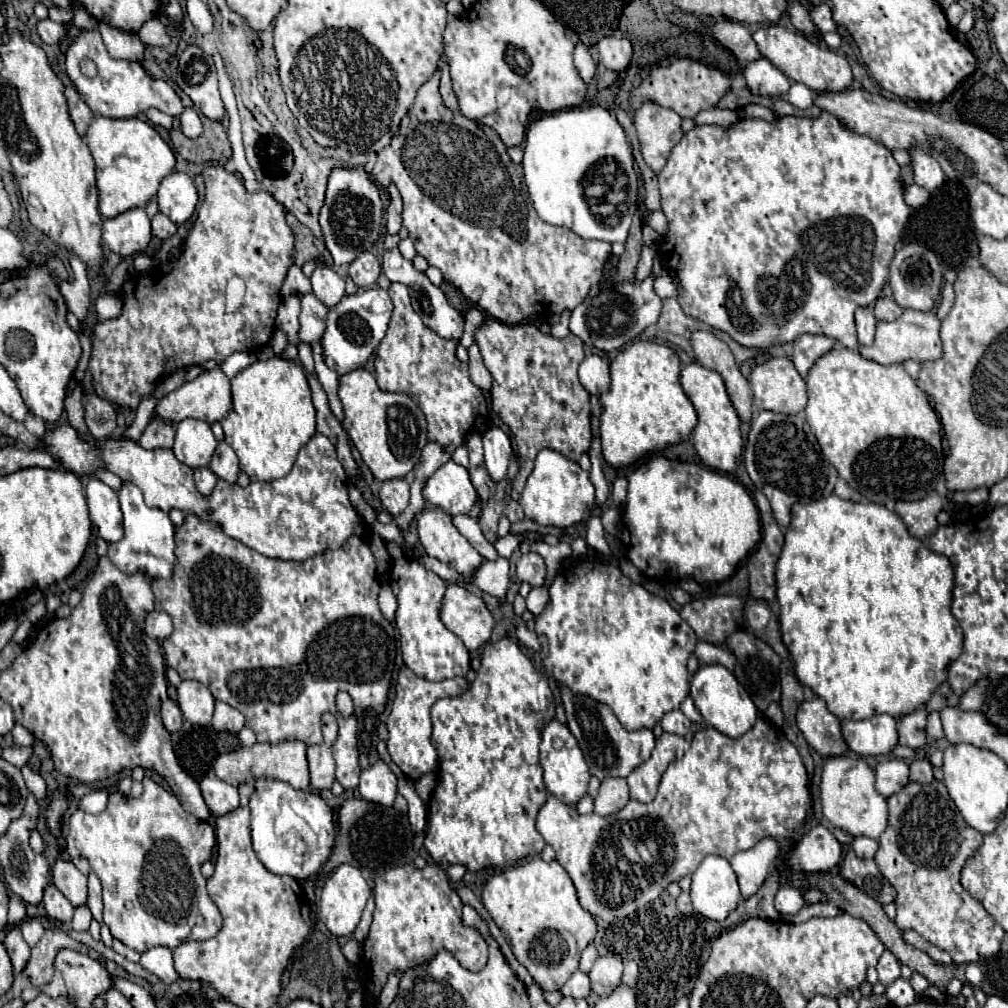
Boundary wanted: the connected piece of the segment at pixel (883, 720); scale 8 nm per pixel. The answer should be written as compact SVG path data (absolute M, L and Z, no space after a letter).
M873 715L863 721L841 721L841 733L849 751L857 755L889 755L897 745L895 717Z

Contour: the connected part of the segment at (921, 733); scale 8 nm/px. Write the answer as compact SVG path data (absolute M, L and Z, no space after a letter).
M925 705L917 711L897 717L897 733L899 733L899 745L907 745L913 749L921 749L927 741L925 737L925 721L927 721L927 709Z

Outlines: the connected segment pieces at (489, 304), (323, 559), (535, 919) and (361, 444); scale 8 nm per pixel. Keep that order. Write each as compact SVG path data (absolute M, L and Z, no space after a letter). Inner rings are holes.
M439 71L419 87L417 91L417 97L415 97L415 103L413 107L409 109L409 113L403 117L401 121L401 127L397 131L397 135L391 139L391 145L387 145L379 157L377 157L377 163L375 163L375 169L373 169L373 175L375 175L375 181L377 185L381 185L383 189L387 189L389 183L395 183L401 197L403 197L403 225L407 227L409 231L409 237L413 239L415 243L415 249L419 255L423 255L429 265L441 269L443 277L453 283L457 289L461 289L461 293L471 299L473 303L477 303L481 309L485 309L491 317L499 319L499 321L505 321L507 325L517 325L521 321L525 321L527 317L535 315L535 313L553 313L553 315L561 315L563 311L573 311L579 303L583 303L589 287L597 285L601 275L603 275L603 265L605 265L605 259L609 257L611 253L611 247L609 243L605 241L587 241L587 239L581 239L577 237L573 231L567 231L565 227L555 227L555 225L549 225L545 223L543 219L539 219L539 215L535 213L533 209L533 203L527 195L527 187L523 185L523 169L521 165L515 165L509 155L507 155L507 149L503 145L503 141L499 139L499 135L487 127L487 125L479 125L479 133L473 135L471 131L467 129L459 129L455 123L453 123L453 111L445 107L441 95L439 95Z
M187 515L183 527L179 527L175 531L175 543L177 543L177 549L175 549L177 561L173 565L173 575L169 579L153 579L153 583L151 583L153 595L155 595L155 607L169 613L169 617L173 619L173 633L171 633L169 639L163 641L167 667L175 669L183 679L195 679L195 681L203 683L217 701L225 701L231 707L235 707L237 711L241 711L245 715L245 721L247 721L245 725L255 731L257 741L281 743L283 739L303 739L303 743L307 743L307 745L321 743L323 741L321 715L325 711L331 711L337 717L337 723L339 723L339 737L331 745L333 757L335 757L335 763L337 763L337 781L345 789L357 787L359 785L359 773L361 773L359 763L357 763L357 713L361 713L365 709L375 709L377 713L381 713L385 709L387 693L389 693L389 685L391 685L391 677L393 677L393 665L395 665L395 647L389 645L391 637L393 637L393 627L389 625L389 621L383 619L383 615L377 607L379 583L377 583L377 575L375 575L375 557L373 557L369 545L363 539L355 537L355 539L349 539L341 549L325 551L323 555L317 555L315 559L307 559L303 563L279 561L279 559L269 559L269 557L259 555L257 551L249 549L247 545L227 537L215 523L201 521L195 515ZM339 691L347 691L351 695L353 703L357 705L357 711L347 719L335 707L335 695Z
M541 857L489 877L483 887L483 905L507 937L515 959L543 991L559 991L565 985L597 931L593 915L581 907L567 871L557 861L547 863Z
M363 367L339 377L339 399L345 409L345 429L375 479L405 477L427 443L427 423L419 405L405 393L379 389L375 375Z

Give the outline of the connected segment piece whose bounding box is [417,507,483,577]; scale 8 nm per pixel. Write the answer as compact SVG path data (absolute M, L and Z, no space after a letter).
M427 507L417 515L417 533L423 551L441 563L451 565L461 575L471 575L483 557L457 531L453 519L439 507Z

